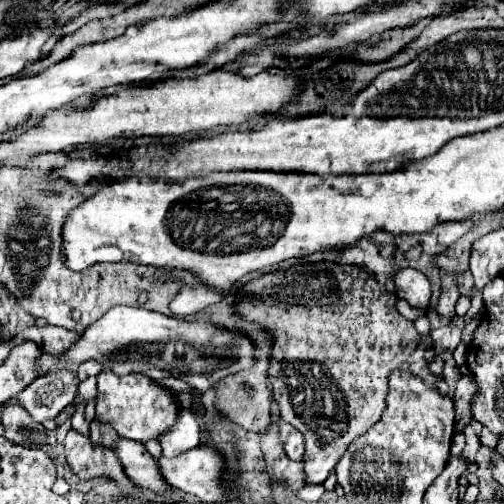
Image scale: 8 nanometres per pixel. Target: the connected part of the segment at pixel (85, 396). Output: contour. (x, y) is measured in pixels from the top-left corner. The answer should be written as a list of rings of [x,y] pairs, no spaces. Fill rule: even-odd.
[[[89,377],[83,383],[79,383],[79,397],[75,397],[73,405],[79,405],[79,399],[81,403],[89,403],[95,395],[97,395],[97,379]]]

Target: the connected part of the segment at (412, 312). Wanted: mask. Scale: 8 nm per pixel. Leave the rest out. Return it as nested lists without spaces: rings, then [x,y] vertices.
[[[397,299],[397,311],[405,317],[405,319],[409,319],[409,321],[415,321],[417,317],[421,317],[421,315],[425,315],[423,311],[419,311],[419,309],[413,309],[405,299]]]

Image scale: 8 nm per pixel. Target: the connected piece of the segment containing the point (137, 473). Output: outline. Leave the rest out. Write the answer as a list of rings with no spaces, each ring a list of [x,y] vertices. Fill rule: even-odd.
[[[119,439],[115,453],[119,461],[125,467],[127,477],[145,489],[151,489],[155,493],[173,493],[175,489],[161,477],[157,459],[151,457],[143,443],[135,443],[129,439]]]

